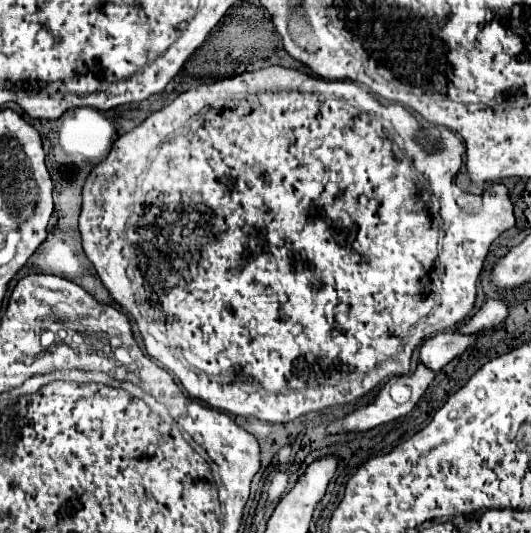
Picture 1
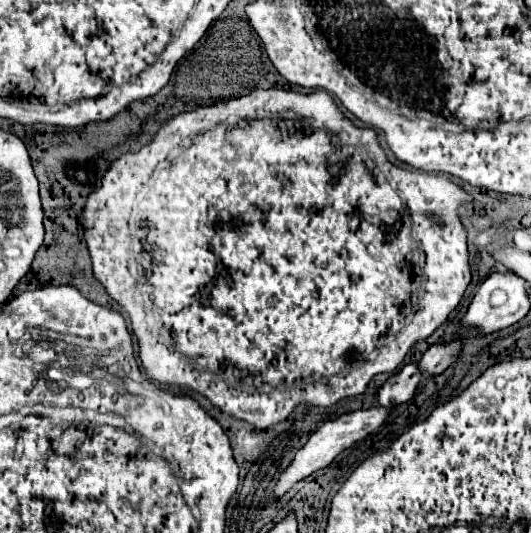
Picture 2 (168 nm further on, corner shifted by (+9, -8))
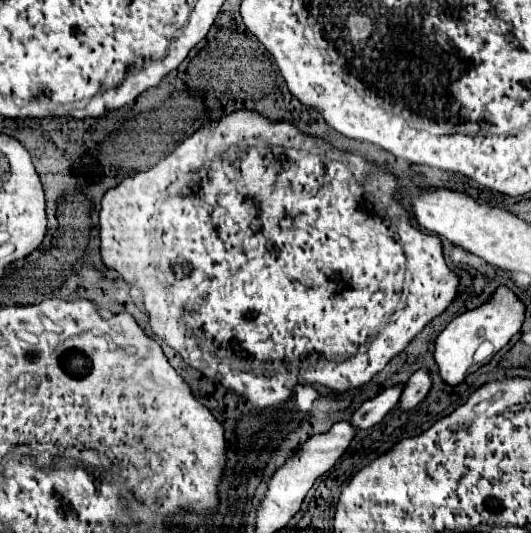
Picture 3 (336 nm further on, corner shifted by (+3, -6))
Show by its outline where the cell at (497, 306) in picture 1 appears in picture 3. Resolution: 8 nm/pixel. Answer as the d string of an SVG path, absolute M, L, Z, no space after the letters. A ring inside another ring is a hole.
M421 367L419 371L415 371L409 377L409 381L405 385L405 391L401 395L399 409L409 411L409 409L417 407L425 399L425 395L427 395L429 389L431 389L431 371L427 367Z

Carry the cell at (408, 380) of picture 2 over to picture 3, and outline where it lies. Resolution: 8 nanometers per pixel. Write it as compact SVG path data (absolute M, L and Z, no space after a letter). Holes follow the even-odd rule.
M403 383L393 385L389 389L385 389L381 395L377 395L375 399L365 401L351 417L351 425L359 427L359 429L369 429L373 425L377 425L395 405L399 405L401 393L403 393Z

